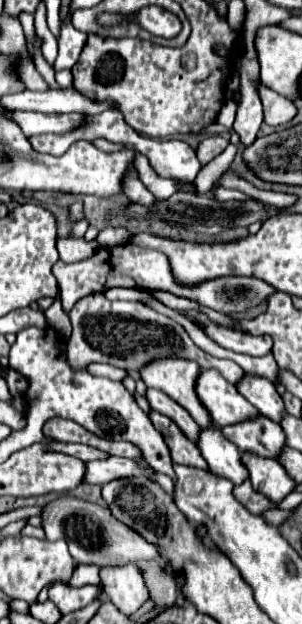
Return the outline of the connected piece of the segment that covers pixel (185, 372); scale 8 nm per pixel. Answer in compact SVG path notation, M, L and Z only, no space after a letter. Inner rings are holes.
M160 358L142 366L140 376L148 388L158 388L174 398L182 408L190 412L198 426L210 426L210 416L202 410L198 396L194 394L194 376L198 376L200 366L194 360L184 358Z

